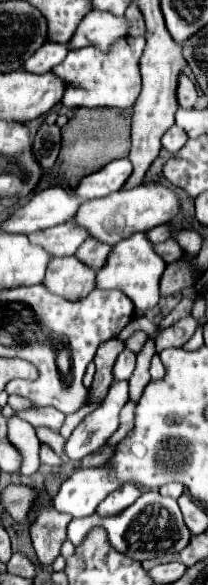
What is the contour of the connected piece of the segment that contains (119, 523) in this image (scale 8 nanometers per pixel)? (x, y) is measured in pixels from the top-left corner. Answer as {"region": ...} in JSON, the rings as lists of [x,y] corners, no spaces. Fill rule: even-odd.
{"region":[[[145,491],[131,507],[127,507],[125,511],[111,515],[111,517],[101,517],[95,513],[91,517],[73,519],[69,523],[67,539],[75,547],[79,547],[95,527],[101,527],[107,531],[107,541],[115,551],[119,551],[135,561],[155,559],[155,557],[161,557],[165,553],[177,553],[187,545],[187,541],[191,537],[191,531],[183,523],[177,499],[163,497],[159,491]]]}

